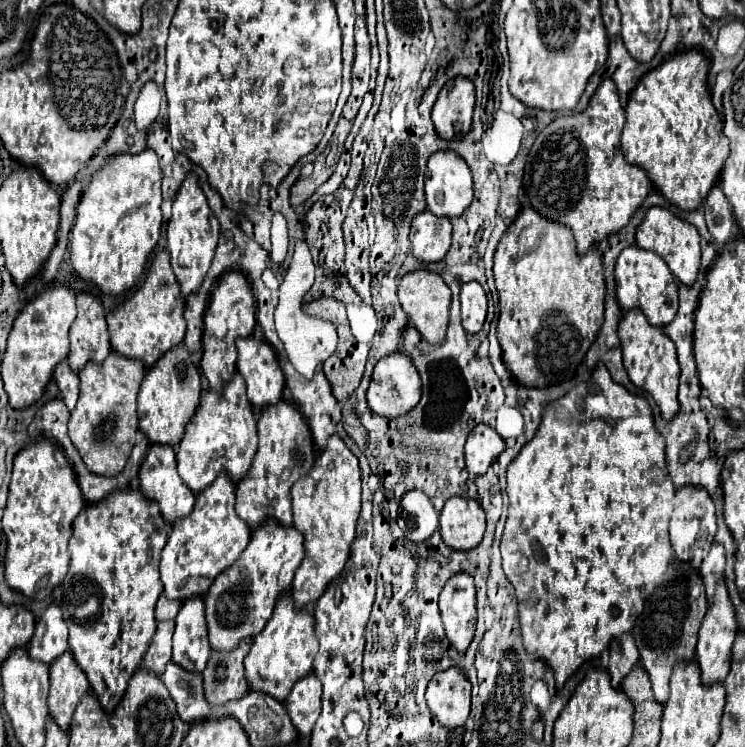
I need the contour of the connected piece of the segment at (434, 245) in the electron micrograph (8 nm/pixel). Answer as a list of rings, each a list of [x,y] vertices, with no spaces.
[[[428,209],[414,215],[410,241],[416,259],[426,263],[440,261],[450,249],[450,237],[452,223],[448,217],[434,217],[434,213],[428,213]]]

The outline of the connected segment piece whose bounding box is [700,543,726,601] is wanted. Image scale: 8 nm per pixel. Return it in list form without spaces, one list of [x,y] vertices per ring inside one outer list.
[[[714,543],[710,553],[708,553],[708,559],[702,563],[700,567],[700,575],[702,575],[702,581],[704,581],[704,587],[706,587],[706,597],[708,601],[714,597],[714,587],[718,581],[724,579],[724,563],[726,563],[726,555],[724,555],[724,547]]]

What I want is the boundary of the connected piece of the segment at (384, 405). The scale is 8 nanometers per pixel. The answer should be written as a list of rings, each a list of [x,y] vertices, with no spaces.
[[[390,353],[382,357],[374,367],[372,381],[368,387],[368,405],[376,415],[382,415],[388,419],[400,417],[420,401],[420,387],[422,387],[422,381],[410,357],[406,353]]]

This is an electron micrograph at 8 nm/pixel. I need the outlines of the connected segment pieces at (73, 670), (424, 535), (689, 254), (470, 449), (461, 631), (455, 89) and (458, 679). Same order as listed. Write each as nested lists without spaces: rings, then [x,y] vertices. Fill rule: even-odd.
[[[70,651],[58,657],[54,665],[50,665],[48,709],[50,709],[50,717],[62,727],[62,731],[70,729],[74,709],[88,691],[90,691],[90,683],[84,671],[72,661]]]
[[[422,489],[406,491],[400,501],[398,525],[412,543],[426,541],[438,529],[438,511]]]
[[[652,207],[636,231],[636,245],[646,251],[658,253],[666,261],[666,265],[670,267],[672,275],[676,279],[680,279],[680,283],[684,283],[686,287],[694,285],[698,269],[700,269],[700,235],[694,225],[682,221],[680,217],[676,217],[668,209]]]
[[[486,423],[476,425],[464,445],[466,467],[474,475],[486,473],[486,469],[496,461],[496,457],[504,451],[504,439]]]
[[[470,573],[452,575],[440,593],[440,615],[452,647],[464,651],[476,629],[476,587]]]
[[[468,77],[450,79],[432,109],[432,121],[442,139],[462,137],[470,131],[476,101],[474,81]]]
[[[450,667],[428,681],[426,701],[444,727],[460,727],[470,713],[470,691],[472,685],[462,669]]]

